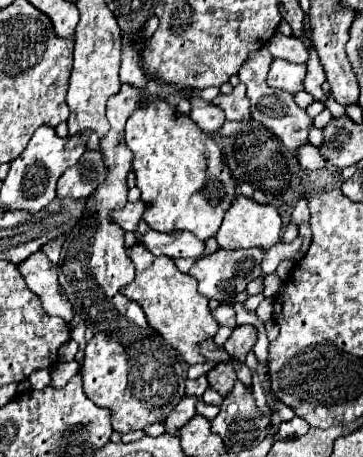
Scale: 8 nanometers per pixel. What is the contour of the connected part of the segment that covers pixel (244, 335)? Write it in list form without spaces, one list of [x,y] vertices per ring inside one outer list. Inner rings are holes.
[[[243,324],[243,326],[237,326],[233,330],[233,334],[229,336],[229,340],[225,342],[225,350],[233,358],[245,362],[245,356],[253,348],[255,340],[257,340],[257,328],[251,326],[251,324]]]

